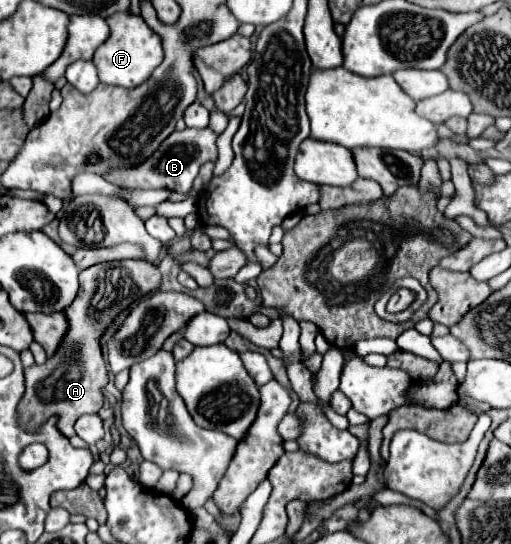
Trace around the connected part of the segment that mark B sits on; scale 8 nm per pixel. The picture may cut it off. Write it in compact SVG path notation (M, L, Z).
M185 128L183 132L173 132L161 146L159 150L145 160L143 164L129 168L129 170L111 170L105 178L117 186L137 186L137 188L171 188L179 194L187 194L191 190L191 184L195 176L199 174L199 168L217 158L217 146L215 146L217 134L211 128Z

